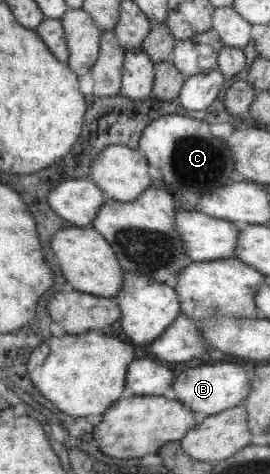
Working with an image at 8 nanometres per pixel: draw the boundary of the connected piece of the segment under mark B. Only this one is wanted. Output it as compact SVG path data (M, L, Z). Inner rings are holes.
M230 363L202 365L202 367L188 368L175 375L171 389L175 392L176 400L180 401L186 409L209 416L232 406L241 405L250 392L250 380L239 365L230 365Z

